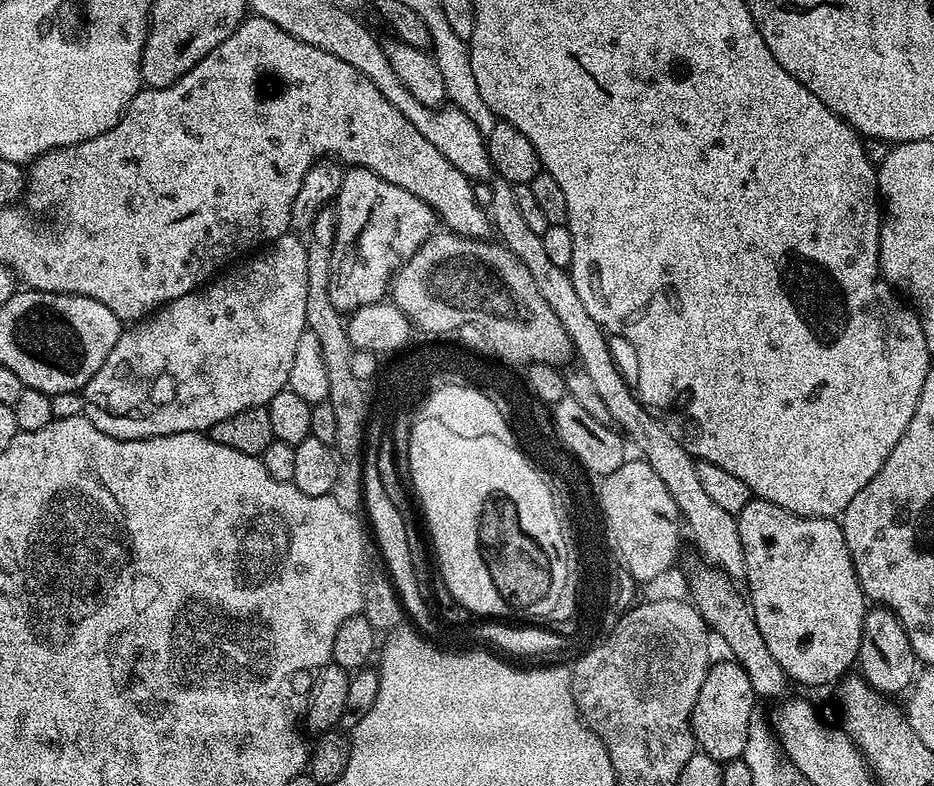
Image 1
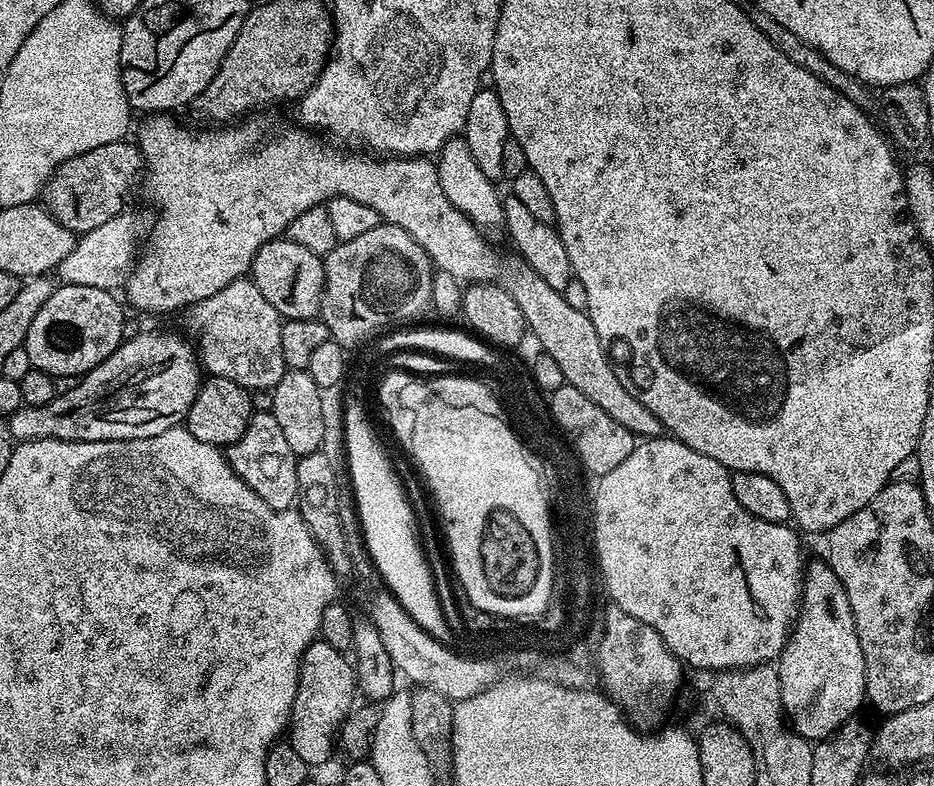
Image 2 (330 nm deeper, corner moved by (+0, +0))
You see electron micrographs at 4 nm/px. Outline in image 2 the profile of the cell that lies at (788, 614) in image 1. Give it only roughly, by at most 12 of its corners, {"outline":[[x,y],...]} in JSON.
{"outline":[[807,565],[776,673],[804,740],[857,715],[864,655],[838,574]]}

